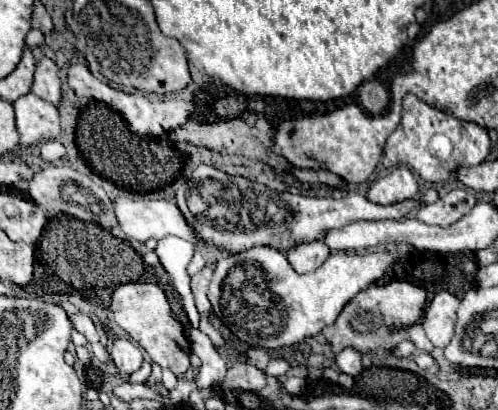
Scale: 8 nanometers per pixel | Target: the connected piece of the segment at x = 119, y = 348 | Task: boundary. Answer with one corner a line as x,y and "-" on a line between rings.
115,339
107,349
109,349
109,355
111,355
113,363
117,365
117,369
121,369
125,373
135,373
143,363
141,349
127,339

